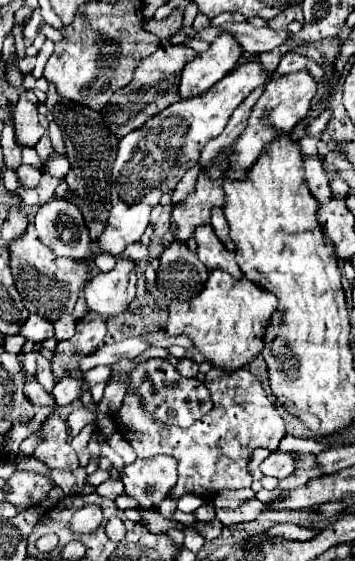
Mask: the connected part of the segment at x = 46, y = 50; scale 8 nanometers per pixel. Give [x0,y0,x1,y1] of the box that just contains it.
[32,40,54,79]

